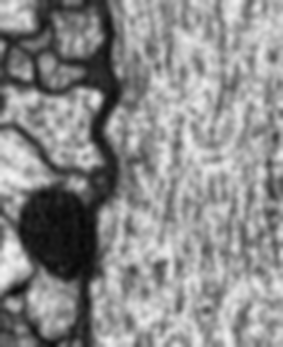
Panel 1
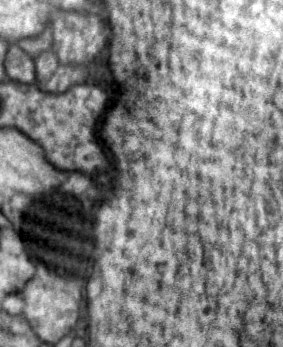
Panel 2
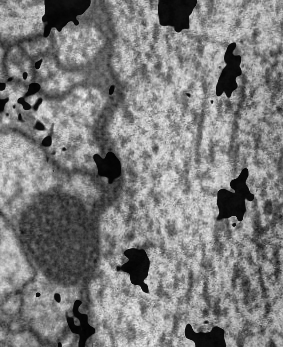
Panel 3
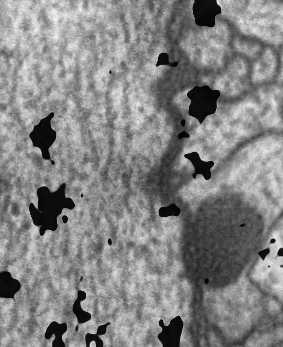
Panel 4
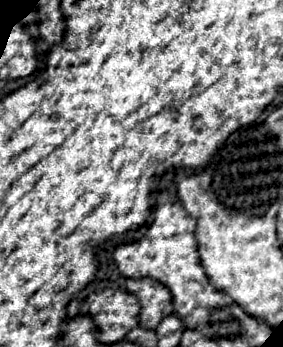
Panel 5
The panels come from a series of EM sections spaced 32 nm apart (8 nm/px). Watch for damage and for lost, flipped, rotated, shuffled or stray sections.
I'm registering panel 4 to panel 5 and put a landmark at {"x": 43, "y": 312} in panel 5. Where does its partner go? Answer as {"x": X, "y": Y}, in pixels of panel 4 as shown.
{"x": 154, "y": 4}

